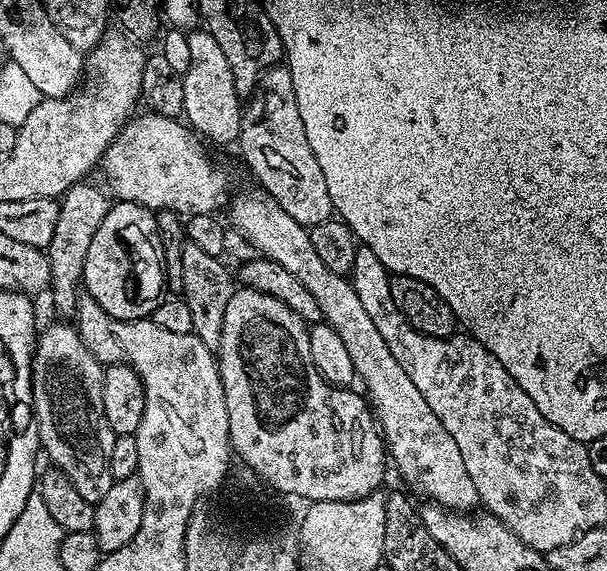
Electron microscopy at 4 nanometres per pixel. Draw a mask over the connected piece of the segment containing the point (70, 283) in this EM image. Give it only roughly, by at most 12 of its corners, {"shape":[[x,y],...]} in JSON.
{"shape":[[104,186],[60,196],[47,248],[58,316],[77,315],[85,258],[111,206]]}

